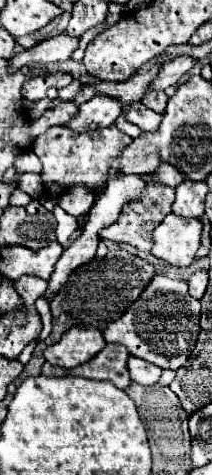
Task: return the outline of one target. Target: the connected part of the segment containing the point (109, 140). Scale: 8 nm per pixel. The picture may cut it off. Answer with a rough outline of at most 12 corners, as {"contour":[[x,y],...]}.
{"contour":[[52,126],[32,148],[50,196],[106,180],[132,138]]}

